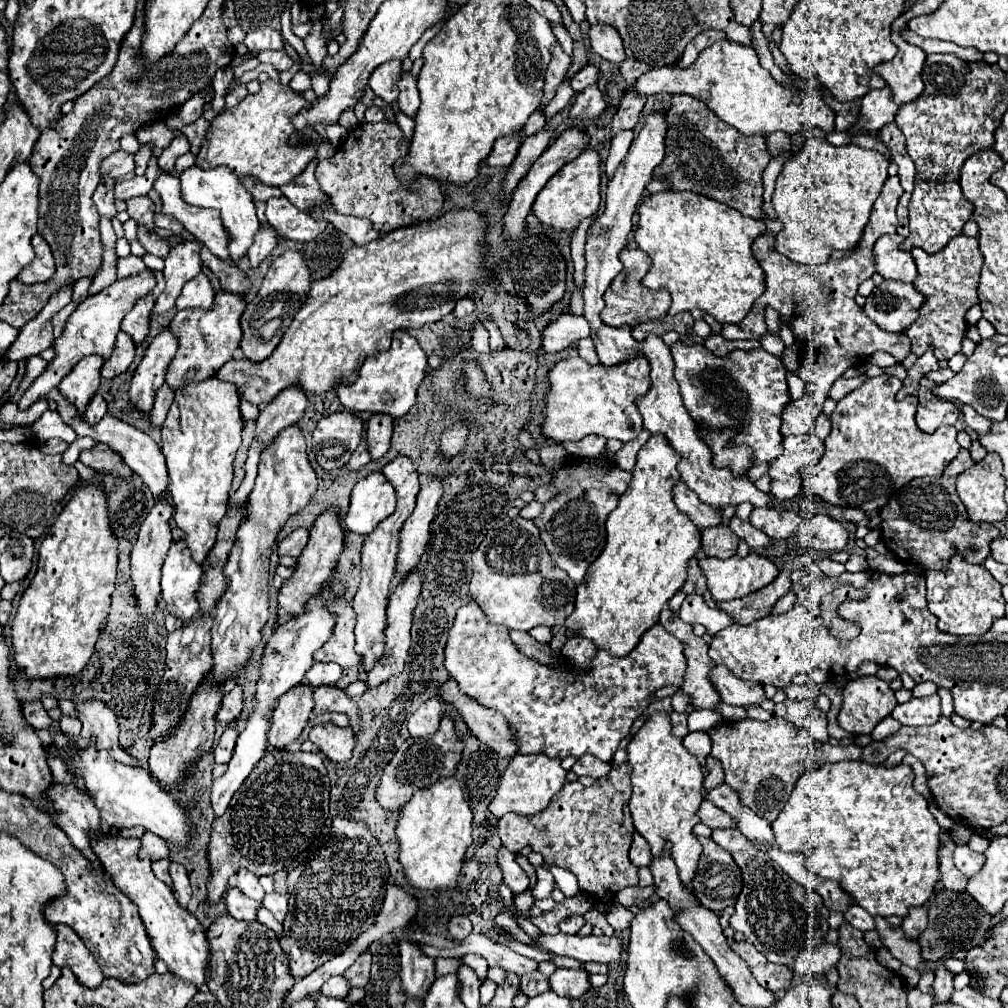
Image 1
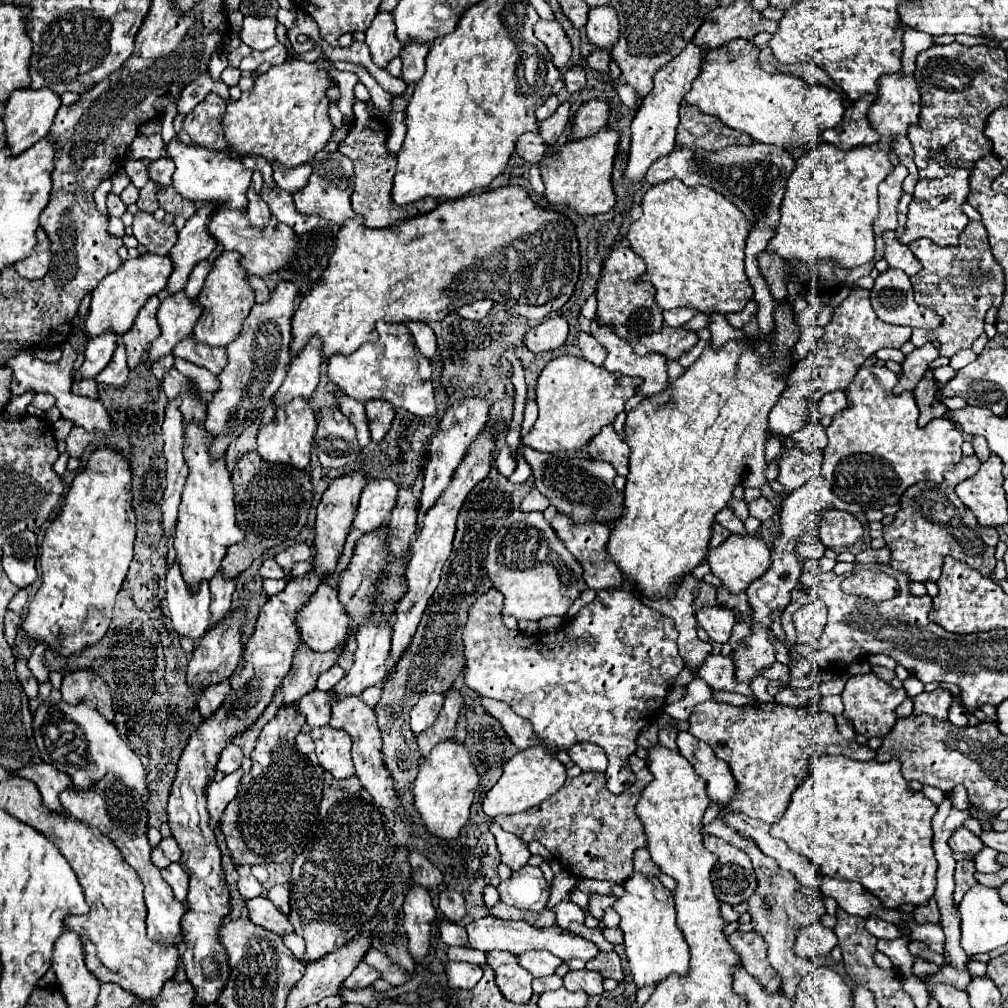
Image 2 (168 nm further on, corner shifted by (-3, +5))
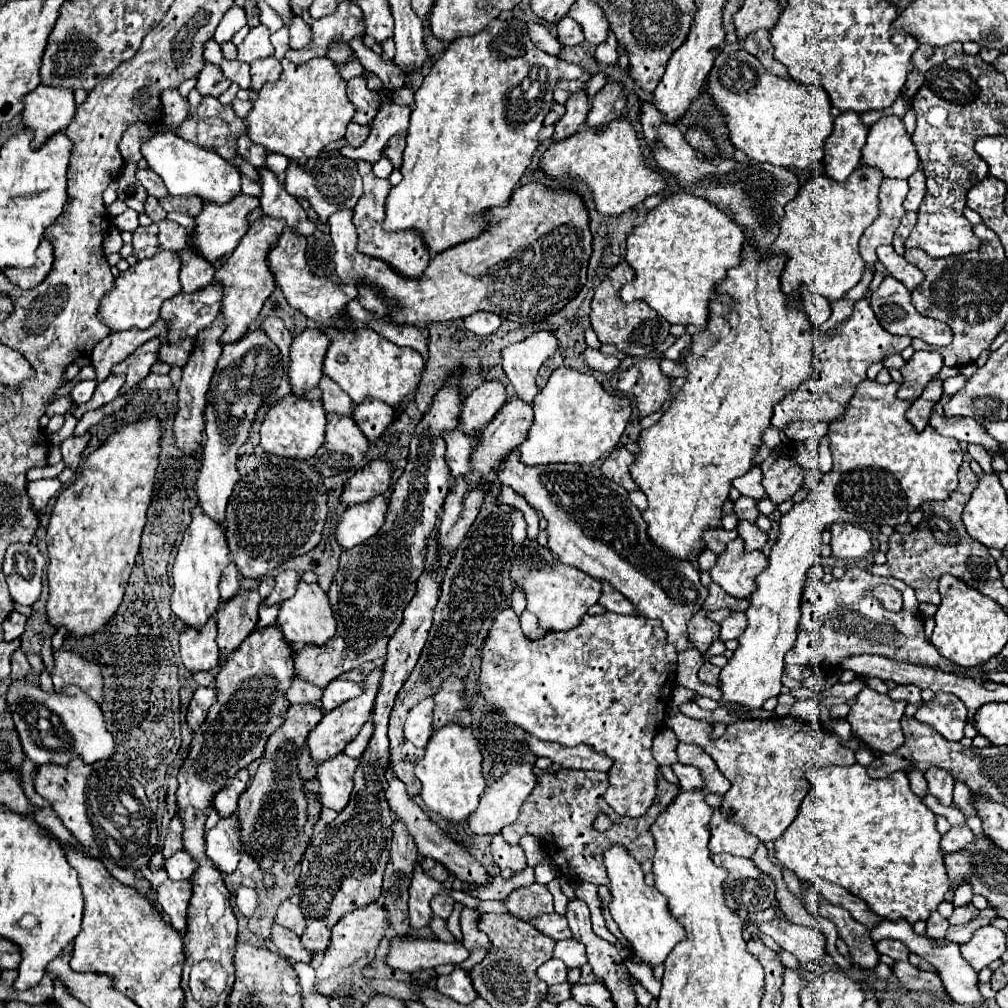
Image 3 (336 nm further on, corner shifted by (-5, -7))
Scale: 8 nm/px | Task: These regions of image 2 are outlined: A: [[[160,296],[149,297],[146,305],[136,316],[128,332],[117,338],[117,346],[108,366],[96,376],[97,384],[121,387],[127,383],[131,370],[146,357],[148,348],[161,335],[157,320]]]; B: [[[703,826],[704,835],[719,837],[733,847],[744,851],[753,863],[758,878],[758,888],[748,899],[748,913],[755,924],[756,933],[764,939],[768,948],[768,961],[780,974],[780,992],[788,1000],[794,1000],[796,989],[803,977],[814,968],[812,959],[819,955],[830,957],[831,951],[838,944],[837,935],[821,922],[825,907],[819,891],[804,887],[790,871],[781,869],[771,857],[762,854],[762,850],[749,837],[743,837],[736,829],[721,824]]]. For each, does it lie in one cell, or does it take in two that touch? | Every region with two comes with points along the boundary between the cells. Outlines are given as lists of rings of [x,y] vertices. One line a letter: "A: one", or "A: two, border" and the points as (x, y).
A: two, border (117, 344), (121, 344), (125, 349), (126, 366), (130, 370)
B: two, border (820, 920), (804, 926), (795, 935), (793, 941), (792, 950), (798, 956), (811, 960)

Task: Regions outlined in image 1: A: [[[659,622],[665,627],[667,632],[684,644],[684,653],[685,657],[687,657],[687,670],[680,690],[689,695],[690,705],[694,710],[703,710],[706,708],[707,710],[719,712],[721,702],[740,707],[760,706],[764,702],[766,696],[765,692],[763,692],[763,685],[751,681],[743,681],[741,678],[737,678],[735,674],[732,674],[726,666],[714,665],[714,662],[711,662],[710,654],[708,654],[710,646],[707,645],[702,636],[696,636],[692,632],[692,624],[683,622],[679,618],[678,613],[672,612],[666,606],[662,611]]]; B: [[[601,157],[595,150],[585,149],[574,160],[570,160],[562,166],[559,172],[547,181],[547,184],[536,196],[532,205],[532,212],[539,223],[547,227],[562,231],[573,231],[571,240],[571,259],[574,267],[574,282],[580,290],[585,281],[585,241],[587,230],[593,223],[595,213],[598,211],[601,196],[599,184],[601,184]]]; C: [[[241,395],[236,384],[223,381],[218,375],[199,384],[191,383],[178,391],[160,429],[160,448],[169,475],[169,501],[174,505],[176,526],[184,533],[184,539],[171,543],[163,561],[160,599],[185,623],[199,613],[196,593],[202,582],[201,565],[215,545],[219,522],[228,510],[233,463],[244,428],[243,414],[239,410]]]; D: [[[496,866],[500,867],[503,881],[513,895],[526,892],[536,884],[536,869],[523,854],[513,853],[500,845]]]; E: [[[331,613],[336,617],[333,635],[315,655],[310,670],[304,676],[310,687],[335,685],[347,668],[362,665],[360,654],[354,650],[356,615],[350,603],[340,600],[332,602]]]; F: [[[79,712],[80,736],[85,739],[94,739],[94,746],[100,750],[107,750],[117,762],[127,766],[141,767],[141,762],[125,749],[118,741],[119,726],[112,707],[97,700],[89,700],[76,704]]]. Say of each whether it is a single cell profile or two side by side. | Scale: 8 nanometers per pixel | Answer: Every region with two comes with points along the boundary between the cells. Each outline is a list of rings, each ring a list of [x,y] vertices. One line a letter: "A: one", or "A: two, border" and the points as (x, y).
A: two, border (714, 665), (710, 669), (709, 678), (722, 701)
B: two, border (593, 217), (591, 215), (585, 217), (573, 231)
C: two, border (184, 539), (190, 557), (200, 565)
D: two, border (516, 853), (515, 860), (526, 873), (530, 886)
E: two, border (314, 661), (335, 662), (343, 670)
F: one

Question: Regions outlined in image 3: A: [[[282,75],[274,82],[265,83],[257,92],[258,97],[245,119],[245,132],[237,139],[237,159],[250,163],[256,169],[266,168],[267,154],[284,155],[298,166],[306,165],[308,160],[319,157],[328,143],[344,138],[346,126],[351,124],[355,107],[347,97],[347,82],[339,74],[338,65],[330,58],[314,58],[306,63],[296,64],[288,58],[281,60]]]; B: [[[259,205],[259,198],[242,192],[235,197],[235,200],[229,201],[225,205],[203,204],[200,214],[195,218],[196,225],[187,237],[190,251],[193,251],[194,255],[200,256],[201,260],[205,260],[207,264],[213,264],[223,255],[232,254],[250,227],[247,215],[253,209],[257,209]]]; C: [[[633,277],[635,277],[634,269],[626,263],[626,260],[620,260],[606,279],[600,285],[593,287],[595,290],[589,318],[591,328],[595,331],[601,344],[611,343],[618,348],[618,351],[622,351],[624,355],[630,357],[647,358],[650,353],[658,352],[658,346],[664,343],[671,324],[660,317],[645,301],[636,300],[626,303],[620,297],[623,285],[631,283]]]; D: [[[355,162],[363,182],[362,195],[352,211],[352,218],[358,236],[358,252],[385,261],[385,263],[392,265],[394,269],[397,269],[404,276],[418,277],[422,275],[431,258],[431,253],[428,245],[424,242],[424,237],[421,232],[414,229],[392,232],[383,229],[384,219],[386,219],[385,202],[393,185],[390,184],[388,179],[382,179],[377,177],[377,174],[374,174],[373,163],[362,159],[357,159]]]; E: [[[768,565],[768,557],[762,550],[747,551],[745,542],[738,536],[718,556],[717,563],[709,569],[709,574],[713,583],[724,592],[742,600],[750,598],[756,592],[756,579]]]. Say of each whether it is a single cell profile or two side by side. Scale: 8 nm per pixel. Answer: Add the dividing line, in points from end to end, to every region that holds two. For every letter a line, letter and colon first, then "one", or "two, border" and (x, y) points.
A: two, border (245, 132), (253, 143), (260, 145), (264, 149), (266, 154)
B: one
C: one
D: one
E: one

